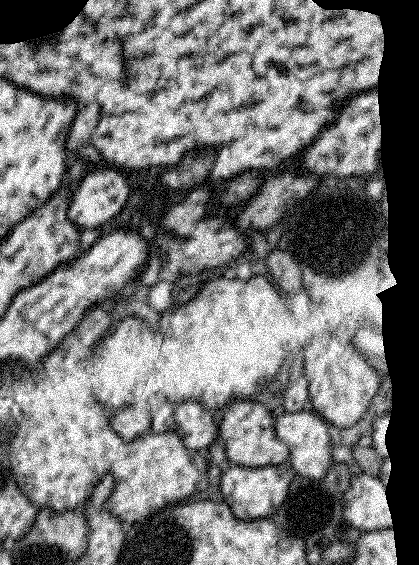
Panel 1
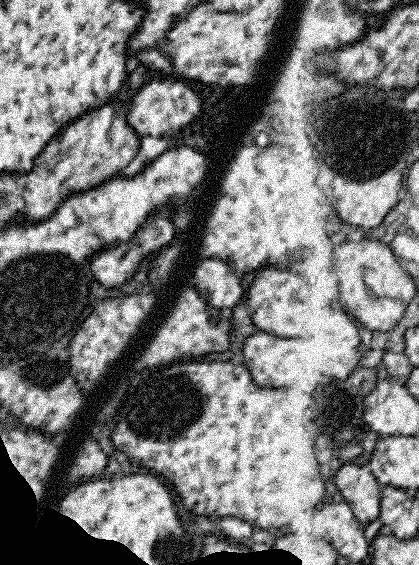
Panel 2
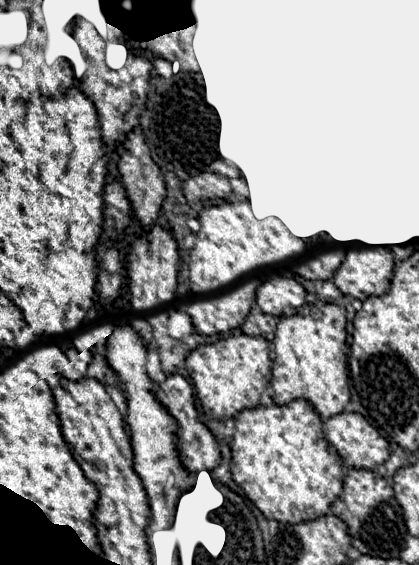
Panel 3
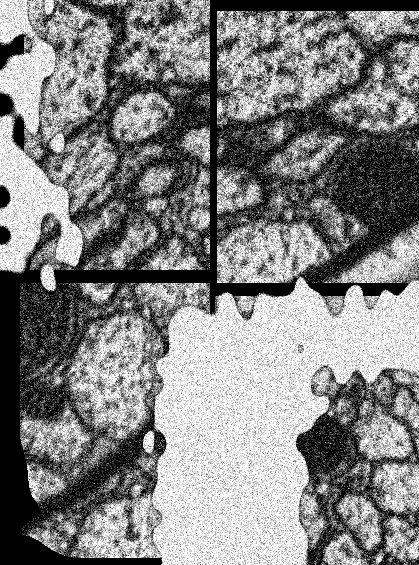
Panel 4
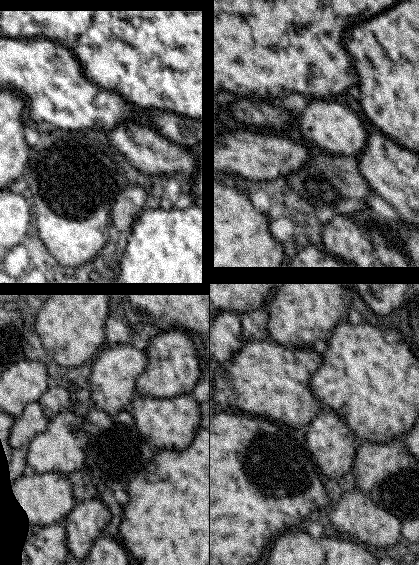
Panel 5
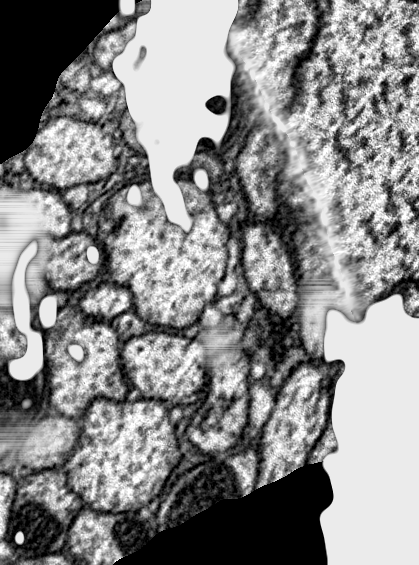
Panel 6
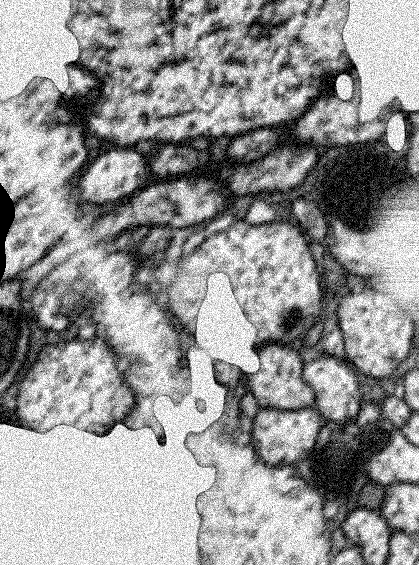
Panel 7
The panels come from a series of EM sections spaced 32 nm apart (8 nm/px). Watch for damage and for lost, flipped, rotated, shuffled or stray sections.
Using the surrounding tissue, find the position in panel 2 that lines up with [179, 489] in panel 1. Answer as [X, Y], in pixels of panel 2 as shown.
[197, 345]

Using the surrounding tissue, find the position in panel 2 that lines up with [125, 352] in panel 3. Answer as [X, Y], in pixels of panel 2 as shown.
[178, 170]

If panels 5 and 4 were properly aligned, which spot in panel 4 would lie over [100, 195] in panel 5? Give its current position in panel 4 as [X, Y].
[355, 204]

